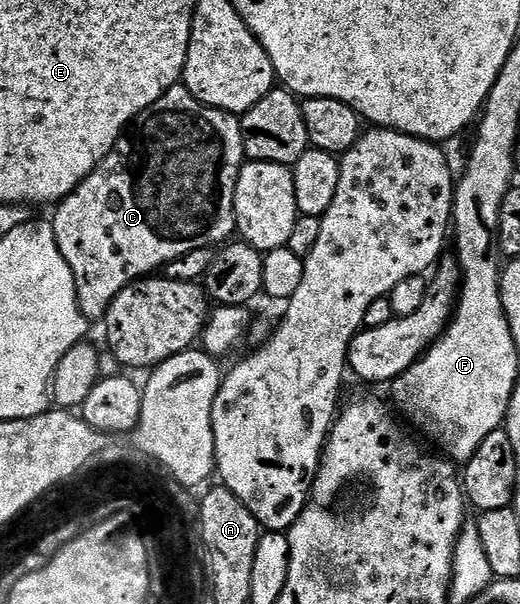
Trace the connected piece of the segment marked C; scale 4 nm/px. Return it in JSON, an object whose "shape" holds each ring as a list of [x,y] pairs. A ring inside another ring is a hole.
{"shape":[[[182,83],[174,85],[169,91],[165,91],[161,95],[161,99],[157,99],[157,103],[150,105],[139,116],[129,135],[120,137],[118,145],[95,168],[95,172],[90,173],[69,196],[58,202],[57,208],[54,210],[54,212],[56,211],[55,217],[50,218],[53,231],[57,235],[57,247],[61,247],[61,255],[65,255],[65,263],[69,263],[69,271],[73,271],[75,276],[79,306],[88,322],[102,322],[106,318],[113,299],[117,299],[117,295],[121,295],[121,291],[125,291],[125,287],[129,287],[134,281],[144,280],[166,270],[168,263],[173,259],[181,259],[181,255],[189,255],[189,251],[222,246],[230,238],[227,236],[236,232],[235,192],[237,191],[237,179],[244,164],[243,126],[240,118],[236,114],[226,113],[220,109],[201,104]]]}

